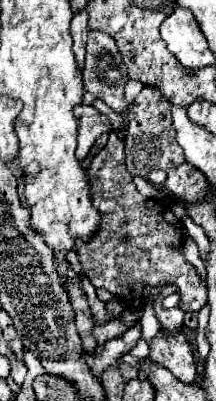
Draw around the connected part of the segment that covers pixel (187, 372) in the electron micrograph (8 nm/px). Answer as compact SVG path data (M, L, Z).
M162 331L156 339L150 341L150 347L152 347L152 355L150 355L152 361L156 361L158 365L164 365L182 383L192 385L196 381L194 357L184 333L166 335Z

